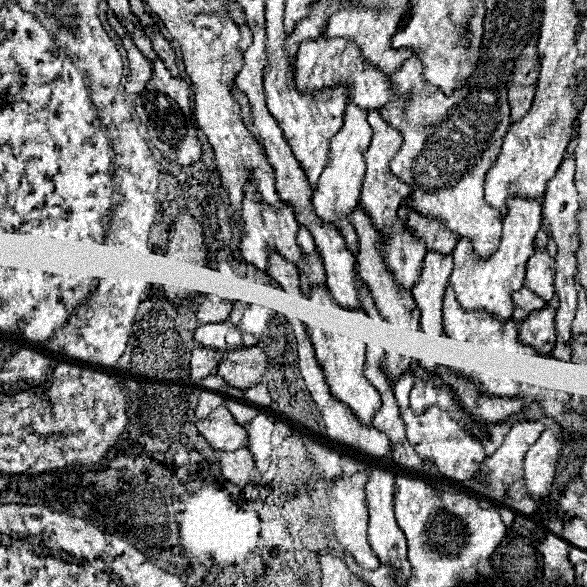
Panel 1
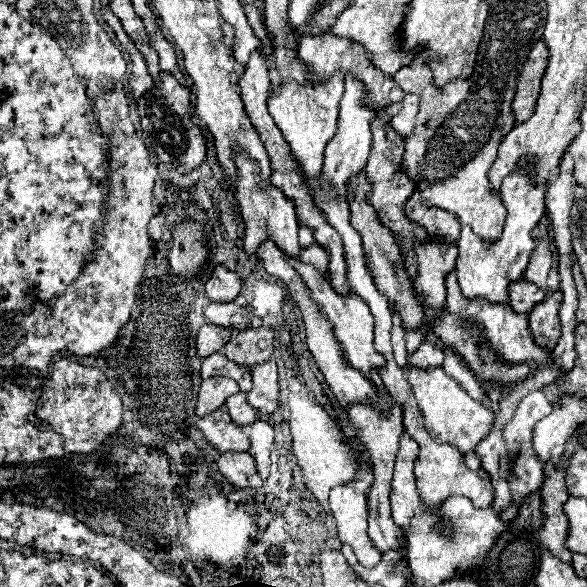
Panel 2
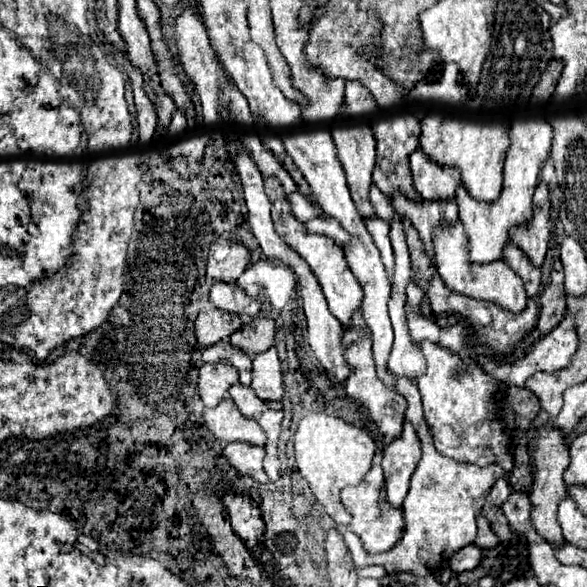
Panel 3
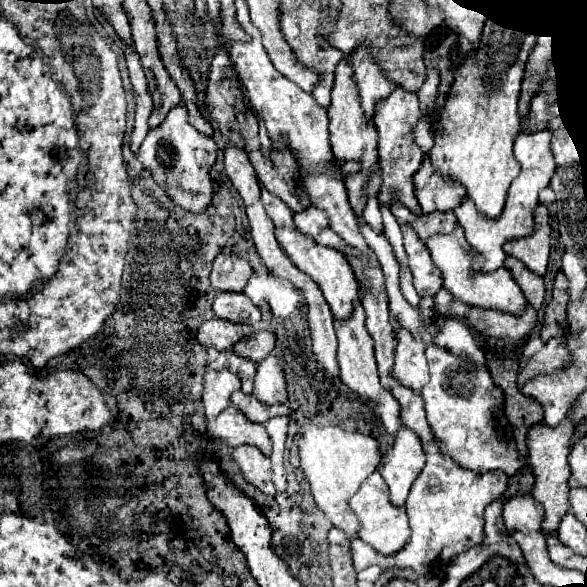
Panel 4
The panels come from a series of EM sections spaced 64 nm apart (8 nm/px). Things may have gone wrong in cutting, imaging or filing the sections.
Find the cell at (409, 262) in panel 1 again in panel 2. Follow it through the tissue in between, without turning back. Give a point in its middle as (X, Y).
(391, 188)

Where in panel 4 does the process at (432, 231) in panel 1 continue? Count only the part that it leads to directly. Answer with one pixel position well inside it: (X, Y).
(434, 191)

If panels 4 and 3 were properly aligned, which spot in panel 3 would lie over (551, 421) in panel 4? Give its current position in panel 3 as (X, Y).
(550, 413)

